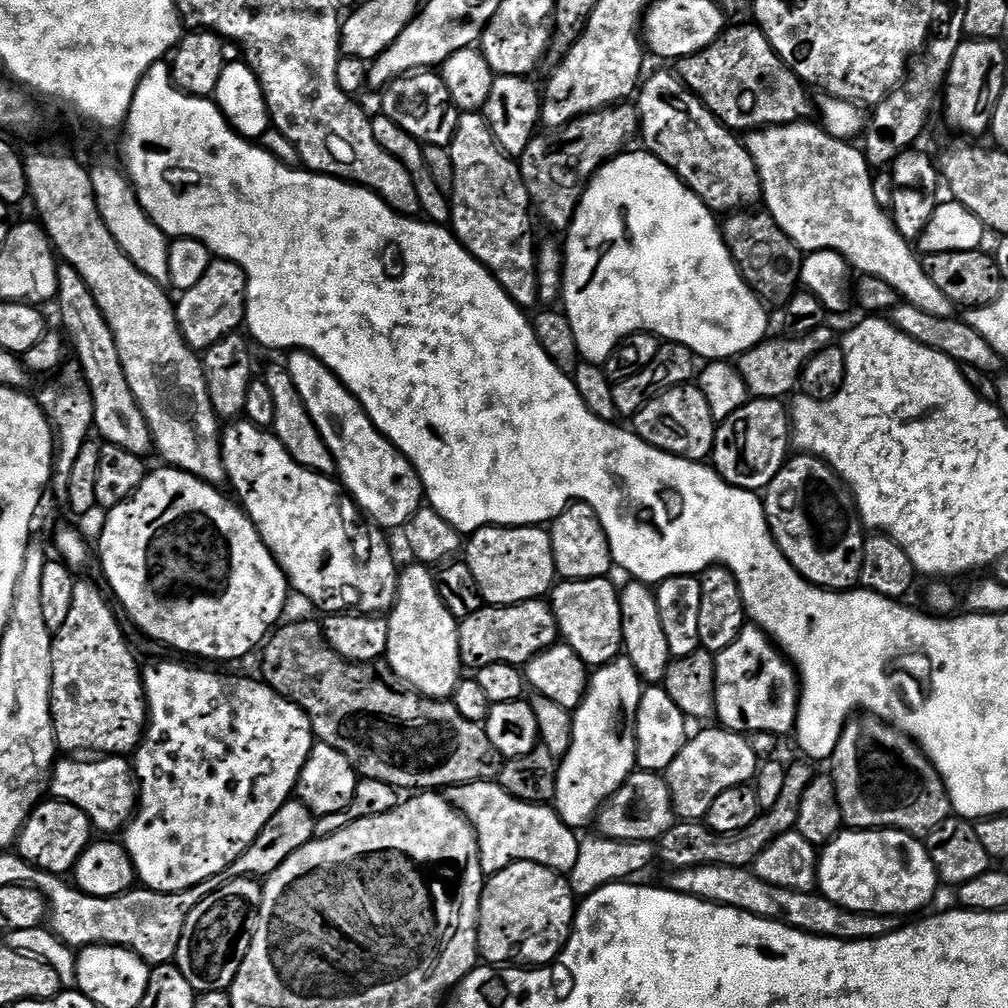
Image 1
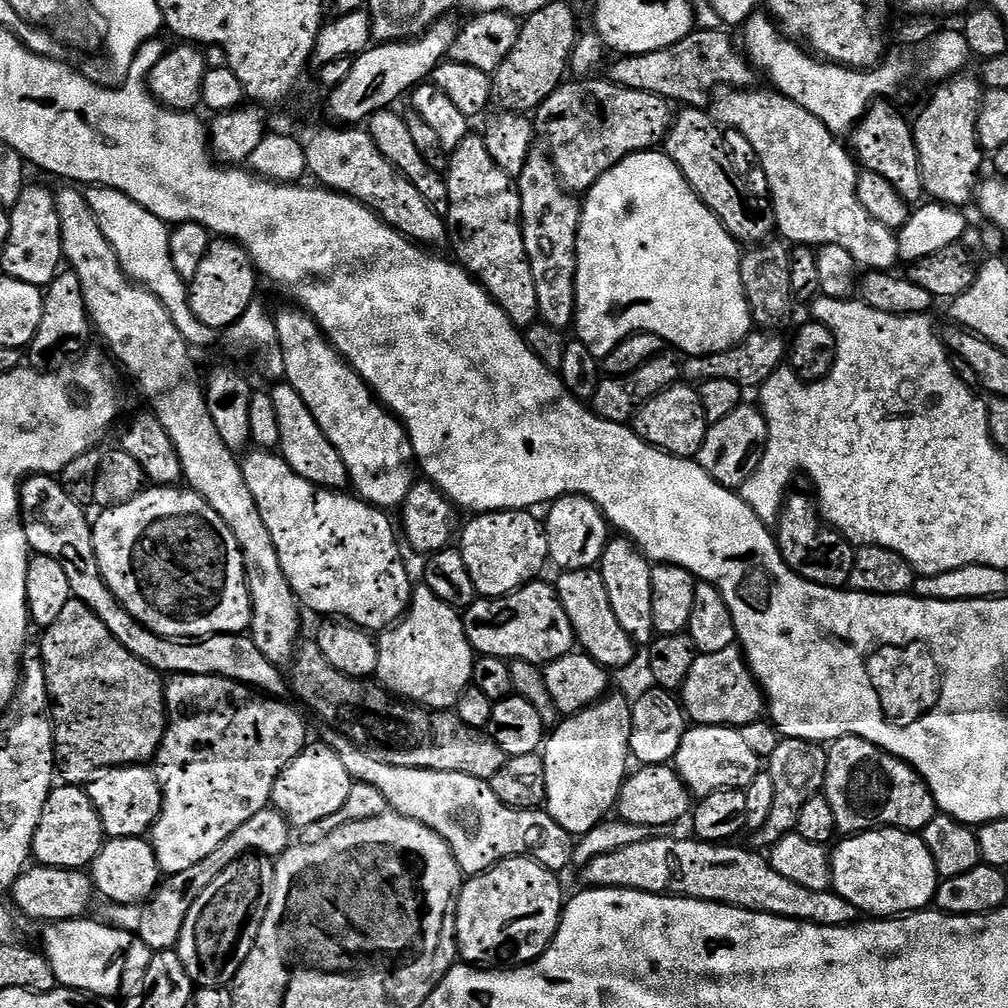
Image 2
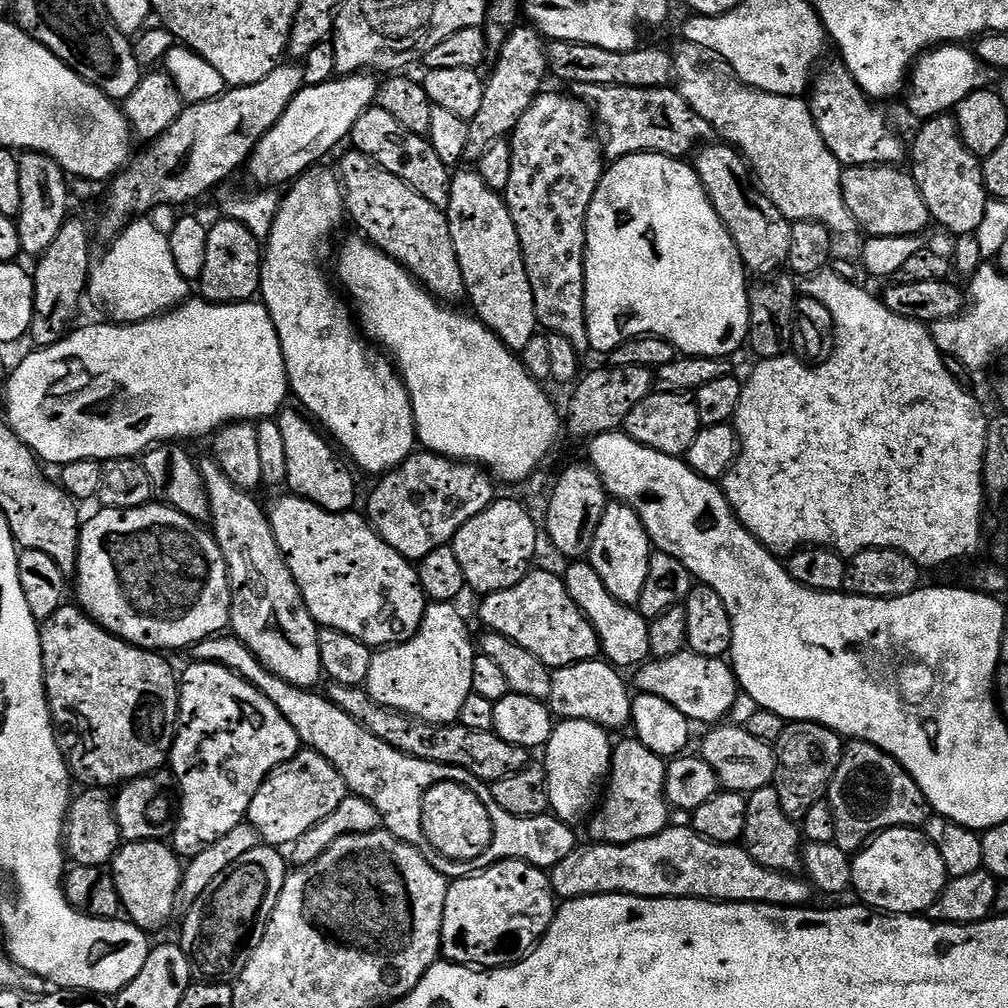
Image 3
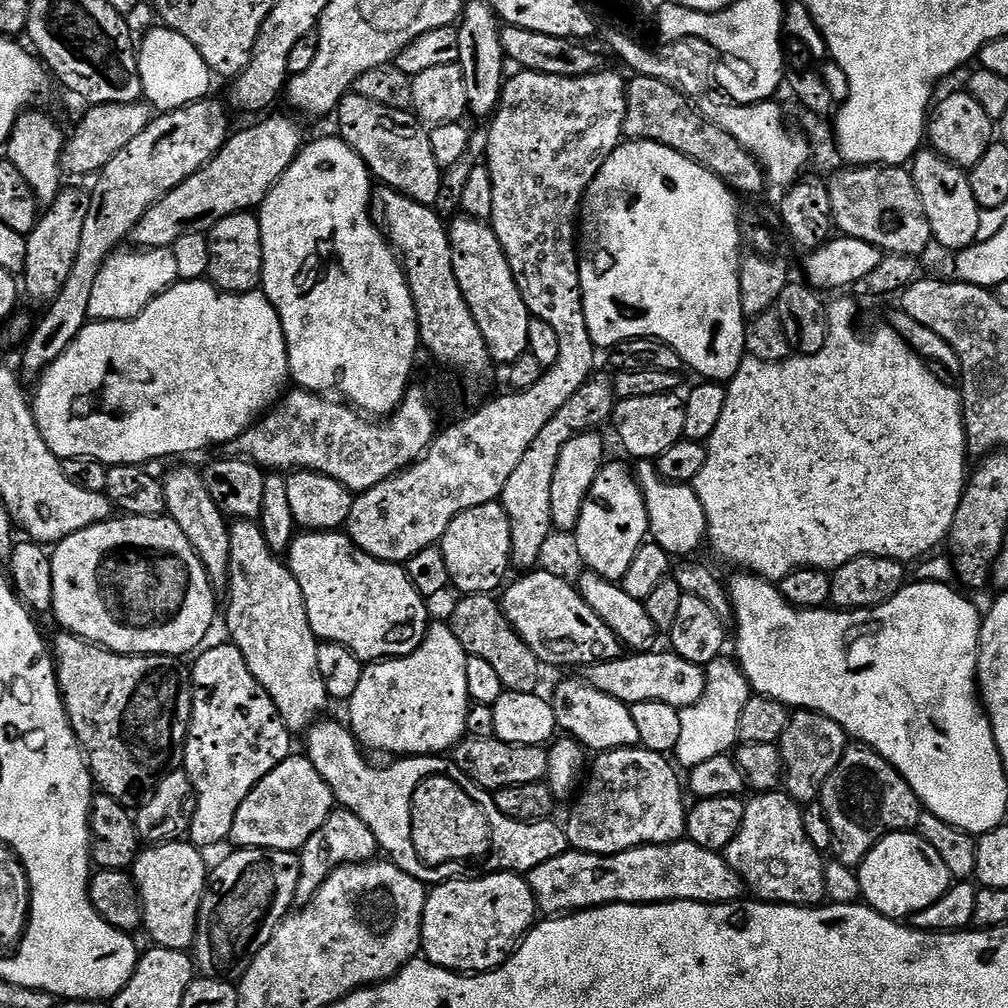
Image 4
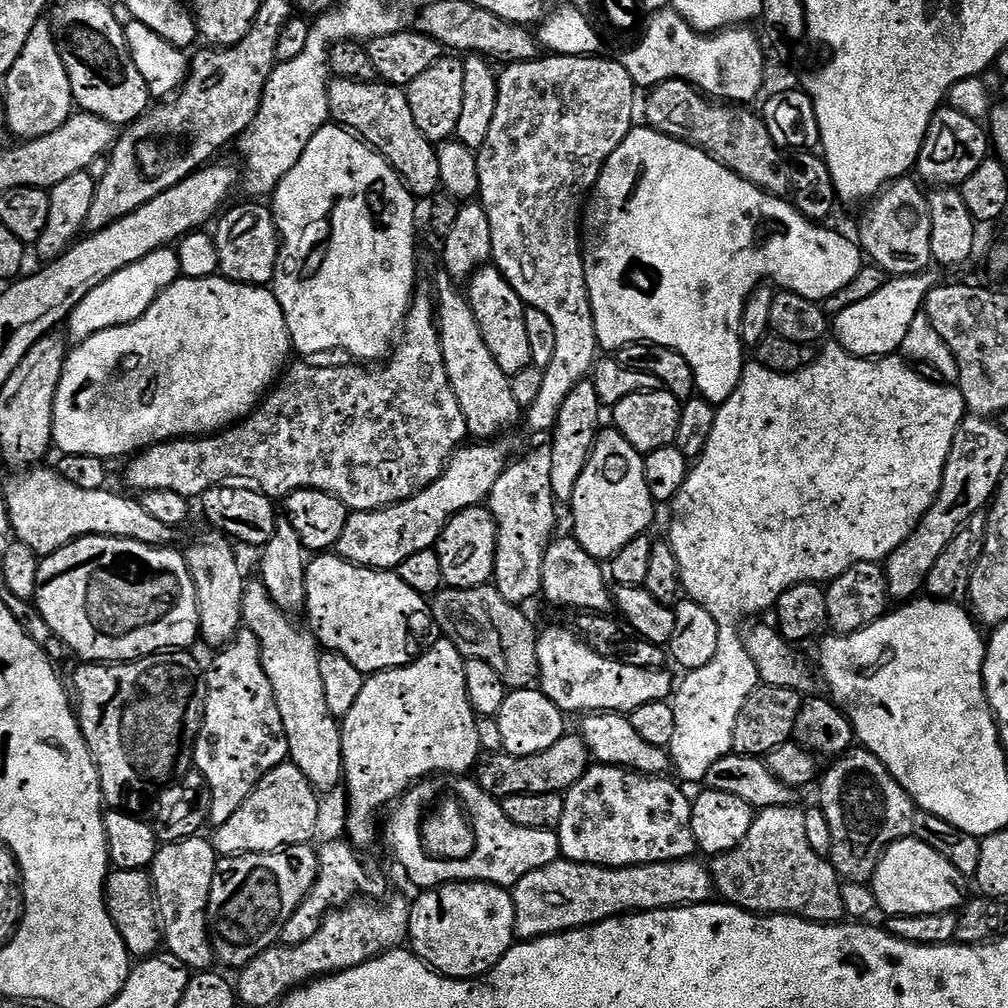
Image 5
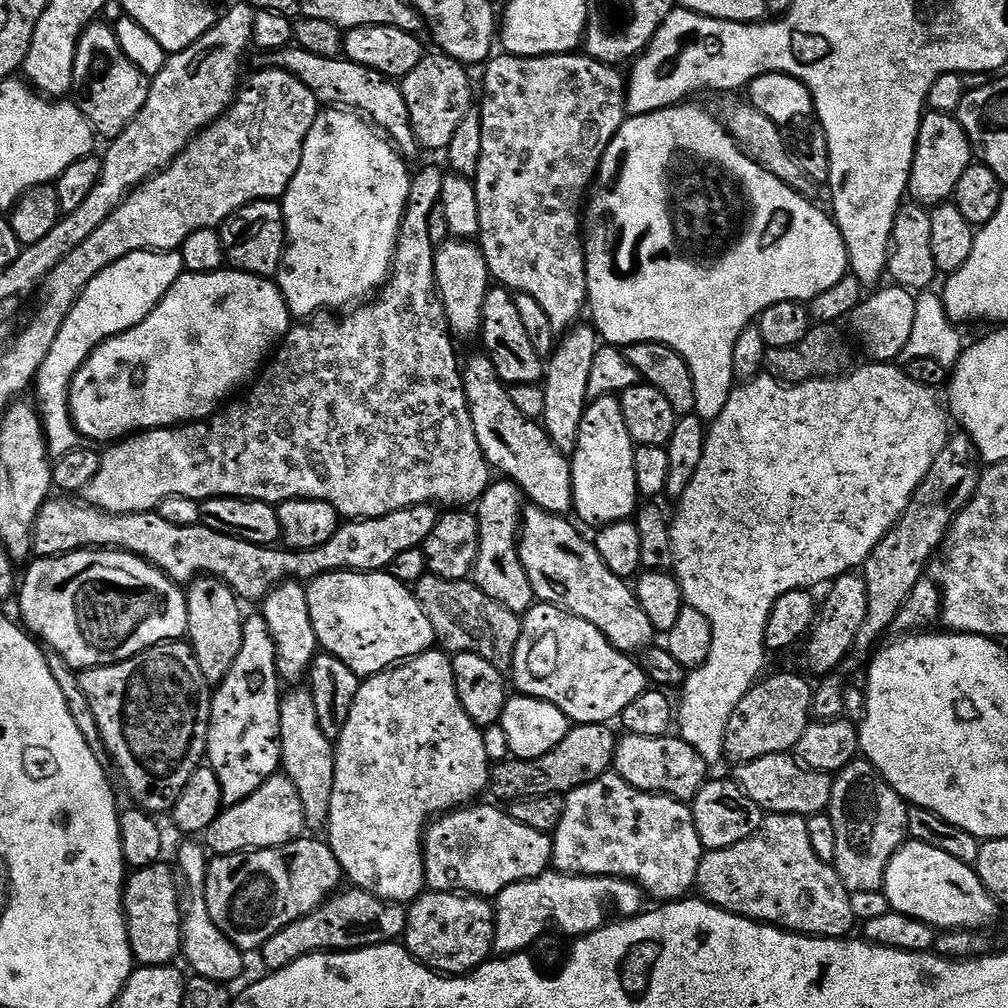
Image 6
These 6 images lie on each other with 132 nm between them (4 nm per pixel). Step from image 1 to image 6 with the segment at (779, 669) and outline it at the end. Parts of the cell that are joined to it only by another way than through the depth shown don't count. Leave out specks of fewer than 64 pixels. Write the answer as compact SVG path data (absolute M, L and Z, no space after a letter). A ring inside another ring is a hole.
M533 603L520 621L520 637L512 655L510 676L516 679L515 691L522 696L533 696L539 700L550 702L566 714L573 725L608 724L615 721L642 693L649 691L650 681L644 669L629 653L619 652L604 637L598 626L590 626L577 616L563 612L552 604Z

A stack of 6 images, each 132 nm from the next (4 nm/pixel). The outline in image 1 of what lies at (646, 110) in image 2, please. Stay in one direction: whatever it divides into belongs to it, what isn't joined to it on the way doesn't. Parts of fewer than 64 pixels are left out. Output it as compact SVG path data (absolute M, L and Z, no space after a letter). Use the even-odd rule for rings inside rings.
M625 102L613 104L611 108L603 108L585 116L579 116L577 120L570 121L565 128L558 128L544 134L548 136L543 136L543 134L533 136L530 146L526 146L526 150L518 158L518 163L531 207L538 213L539 219L541 216L552 228L567 230L572 224L572 216L576 212L576 207L580 204L580 195L587 188L592 175L607 160L611 160L613 156L619 156L622 149L627 145L624 143L627 140L637 139L639 131L640 114L631 103Z

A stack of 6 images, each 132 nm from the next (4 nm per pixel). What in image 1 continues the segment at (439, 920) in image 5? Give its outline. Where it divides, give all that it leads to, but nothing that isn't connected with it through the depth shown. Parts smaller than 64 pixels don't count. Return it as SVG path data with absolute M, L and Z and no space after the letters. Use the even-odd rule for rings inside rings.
M514 862L501 872L487 877L480 899L480 921L476 927L478 952L492 966L547 966L559 956L572 933L577 897L572 885L561 873L534 862Z

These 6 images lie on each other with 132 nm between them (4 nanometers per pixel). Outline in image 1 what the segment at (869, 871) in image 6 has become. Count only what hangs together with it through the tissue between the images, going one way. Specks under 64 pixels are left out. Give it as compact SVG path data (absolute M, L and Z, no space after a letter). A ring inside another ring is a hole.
M860 719L848 721L830 761L830 775L845 825L852 830L897 828L917 838L927 837L953 815L952 803L938 770L927 756L911 756L900 748L900 733L887 724Z

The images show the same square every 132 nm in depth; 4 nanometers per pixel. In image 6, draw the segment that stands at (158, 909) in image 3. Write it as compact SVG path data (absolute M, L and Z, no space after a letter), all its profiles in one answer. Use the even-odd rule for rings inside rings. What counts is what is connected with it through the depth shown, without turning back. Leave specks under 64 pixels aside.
M188 838L176 852L176 864L179 879L182 881L182 915L180 918L180 942L182 960L193 969L195 975L210 978L210 982L218 982L225 986L232 983L244 972L245 953L218 926L214 926L214 918L210 918L210 910L206 910L206 874L208 873L209 853L203 843ZM180 867L180 872L179 868ZM184 879L184 880L183 880Z

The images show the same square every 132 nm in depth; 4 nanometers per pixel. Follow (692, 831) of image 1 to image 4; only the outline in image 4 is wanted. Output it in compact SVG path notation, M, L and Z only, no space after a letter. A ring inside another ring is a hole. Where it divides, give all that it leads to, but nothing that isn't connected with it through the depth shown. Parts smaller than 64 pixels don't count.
M800 710L789 719L784 735L778 741L784 759L782 777L783 791L787 792L797 804L807 806L819 801L824 783L834 774L838 762L842 762L850 747L850 737L844 727L821 712Z

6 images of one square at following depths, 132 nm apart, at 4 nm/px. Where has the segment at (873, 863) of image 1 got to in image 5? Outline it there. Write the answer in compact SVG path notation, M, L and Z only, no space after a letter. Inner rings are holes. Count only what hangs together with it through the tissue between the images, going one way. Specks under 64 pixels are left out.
M915 838L896 840L886 849L876 863L876 871L872 874L870 887L872 893L878 898L880 908L885 917L894 916L921 916L922 914L938 914L939 912L956 912L965 903L964 884L966 877L958 874L938 850L930 850L926 842L918 842Z

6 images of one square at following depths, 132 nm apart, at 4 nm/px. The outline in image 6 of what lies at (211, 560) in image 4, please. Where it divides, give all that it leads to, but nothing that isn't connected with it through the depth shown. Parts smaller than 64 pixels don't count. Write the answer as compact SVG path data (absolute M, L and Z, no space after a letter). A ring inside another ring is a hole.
M201 574L187 585L188 635L186 640L198 662L200 679L205 685L219 686L226 678L226 674L230 674L230 666L234 666L234 658L238 658L238 650L242 648L242 630L246 619L245 613L240 613L240 607L242 601L235 590L216 576Z

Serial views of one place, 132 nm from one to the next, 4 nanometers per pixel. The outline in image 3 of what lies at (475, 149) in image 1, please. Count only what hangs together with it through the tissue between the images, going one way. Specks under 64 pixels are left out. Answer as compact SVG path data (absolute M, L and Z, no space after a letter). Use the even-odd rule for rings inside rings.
M457 171L452 178L446 215L454 254L458 254L458 266L462 266L466 300L472 303L471 311L510 351L519 354L530 338L538 335L538 325L534 290L526 274L518 230L507 199L486 186L479 171Z

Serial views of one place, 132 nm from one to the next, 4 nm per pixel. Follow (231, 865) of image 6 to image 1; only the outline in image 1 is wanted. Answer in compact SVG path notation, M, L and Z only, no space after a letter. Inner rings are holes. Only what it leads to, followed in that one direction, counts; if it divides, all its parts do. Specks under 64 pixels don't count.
M232 878L229 881L229 884L228 881L221 883L214 894L202 898L202 902L190 910L178 942L174 963L197 994L231 989L242 966L242 958L246 958L254 921L260 913L264 893L261 881L256 878Z

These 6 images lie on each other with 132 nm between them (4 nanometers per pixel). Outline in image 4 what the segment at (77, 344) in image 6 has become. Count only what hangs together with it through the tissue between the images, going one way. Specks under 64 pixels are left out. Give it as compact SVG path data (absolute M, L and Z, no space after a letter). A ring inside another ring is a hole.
M171 248L124 251L109 256L90 290L88 314L93 321L133 320L152 299L177 283L178 266Z

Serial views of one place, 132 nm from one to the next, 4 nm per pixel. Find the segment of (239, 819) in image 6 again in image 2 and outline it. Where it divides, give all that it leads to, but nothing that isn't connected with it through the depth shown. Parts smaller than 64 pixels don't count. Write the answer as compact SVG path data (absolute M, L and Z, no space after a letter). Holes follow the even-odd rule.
M309 743L300 755L284 767L274 782L271 807L277 808L293 829L303 830L314 822L322 822L322 818L330 818L330 814L335 814L337 810L342 810L346 798L350 798L353 783L352 775L333 748L327 743Z

